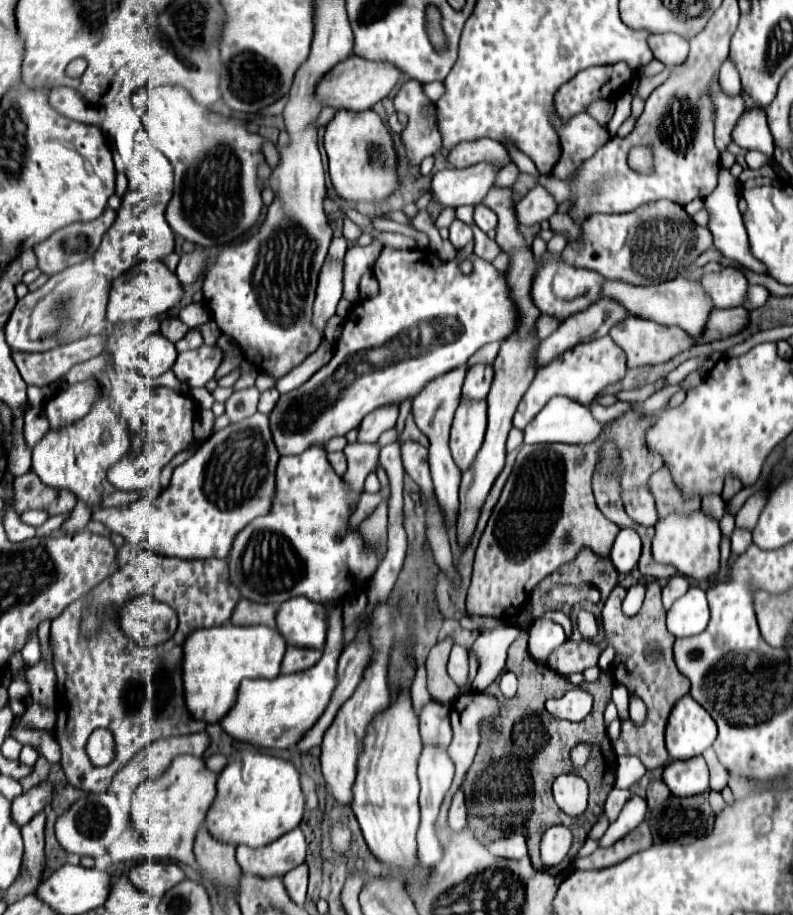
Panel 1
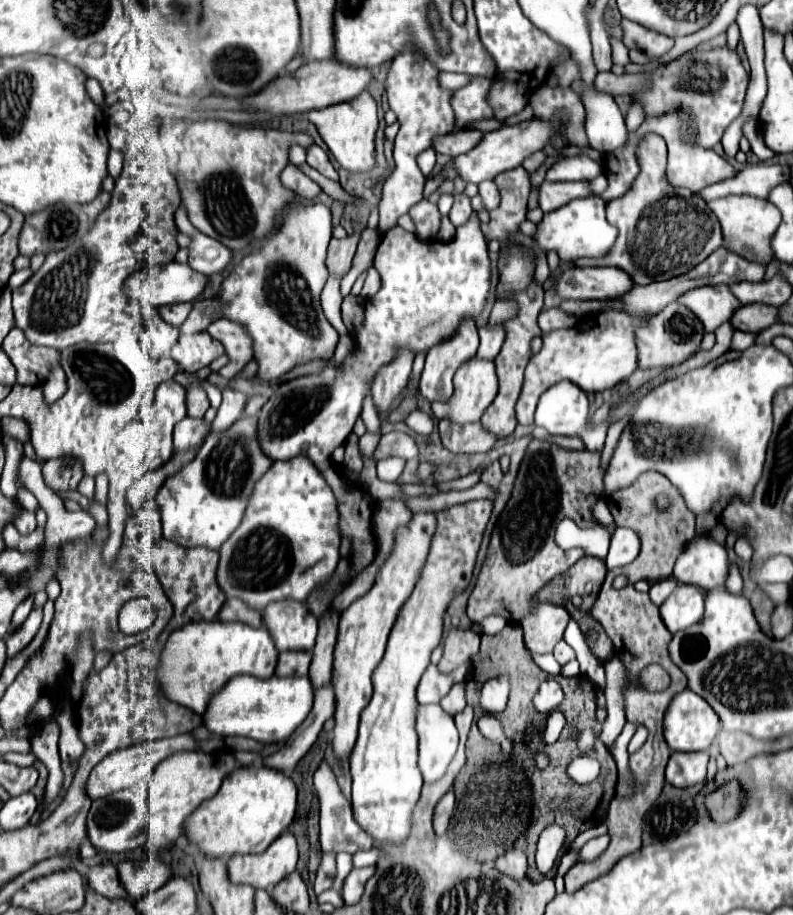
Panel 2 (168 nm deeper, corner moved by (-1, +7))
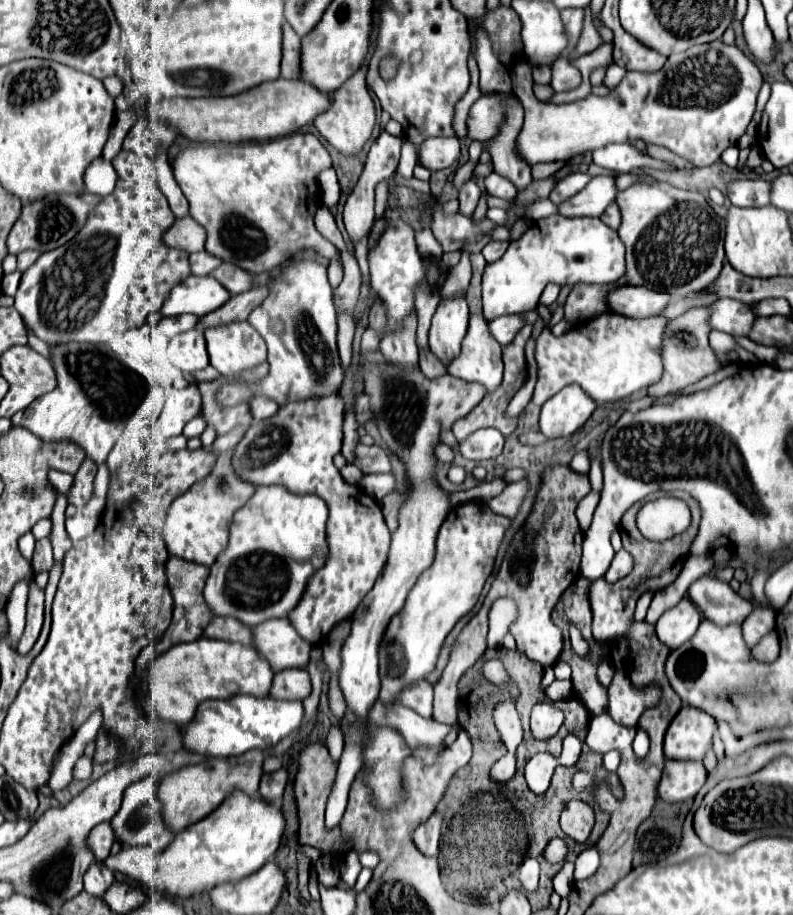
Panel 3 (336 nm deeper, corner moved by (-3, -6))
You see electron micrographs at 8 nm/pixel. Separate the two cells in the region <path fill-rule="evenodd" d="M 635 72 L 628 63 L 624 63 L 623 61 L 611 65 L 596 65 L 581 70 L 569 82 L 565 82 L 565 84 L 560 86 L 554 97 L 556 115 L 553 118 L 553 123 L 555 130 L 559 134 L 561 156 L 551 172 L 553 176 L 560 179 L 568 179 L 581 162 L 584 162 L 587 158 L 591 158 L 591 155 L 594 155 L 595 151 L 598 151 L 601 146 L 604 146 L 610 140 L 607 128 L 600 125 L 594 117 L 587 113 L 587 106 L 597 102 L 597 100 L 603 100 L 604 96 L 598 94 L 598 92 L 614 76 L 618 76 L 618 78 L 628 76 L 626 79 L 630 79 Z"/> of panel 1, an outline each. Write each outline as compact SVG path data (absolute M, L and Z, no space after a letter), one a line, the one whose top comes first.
M623 61L611 65L596 65L578 72L569 82L560 86L554 97L556 114L562 123L574 116L587 113L587 106L603 100L604 96L598 94L604 84L608 84L614 76L630 79L636 71Z
M588 113L574 116L565 124L556 114L553 123L559 134L561 156L551 174L560 179L568 179L581 162L610 140L607 128Z

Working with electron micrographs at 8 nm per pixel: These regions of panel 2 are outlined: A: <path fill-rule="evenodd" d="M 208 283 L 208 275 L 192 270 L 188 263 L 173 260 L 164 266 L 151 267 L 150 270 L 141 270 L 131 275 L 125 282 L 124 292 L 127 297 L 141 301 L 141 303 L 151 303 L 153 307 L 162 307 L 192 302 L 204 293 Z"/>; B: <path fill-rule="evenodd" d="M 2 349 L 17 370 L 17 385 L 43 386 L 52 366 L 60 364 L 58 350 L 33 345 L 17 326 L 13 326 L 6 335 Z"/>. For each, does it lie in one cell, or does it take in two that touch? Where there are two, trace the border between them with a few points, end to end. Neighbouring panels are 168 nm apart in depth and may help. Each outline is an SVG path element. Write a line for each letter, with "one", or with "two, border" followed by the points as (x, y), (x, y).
A: one
B: one

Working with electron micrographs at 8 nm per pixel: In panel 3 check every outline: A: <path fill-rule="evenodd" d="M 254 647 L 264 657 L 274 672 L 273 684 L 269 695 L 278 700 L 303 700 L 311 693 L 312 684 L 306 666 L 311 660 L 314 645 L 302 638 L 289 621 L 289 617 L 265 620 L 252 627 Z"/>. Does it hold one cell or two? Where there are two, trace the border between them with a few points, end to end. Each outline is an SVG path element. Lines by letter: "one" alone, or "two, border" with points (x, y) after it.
A: two, border (305, 669), (286, 668), (274, 673)

